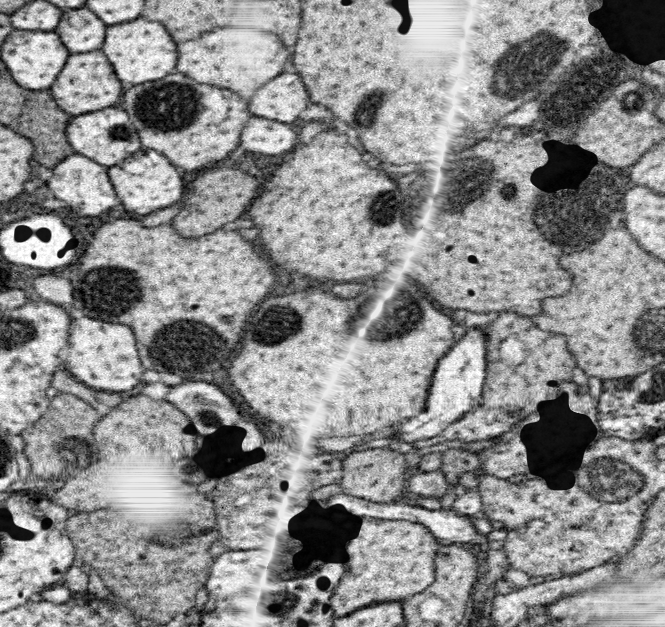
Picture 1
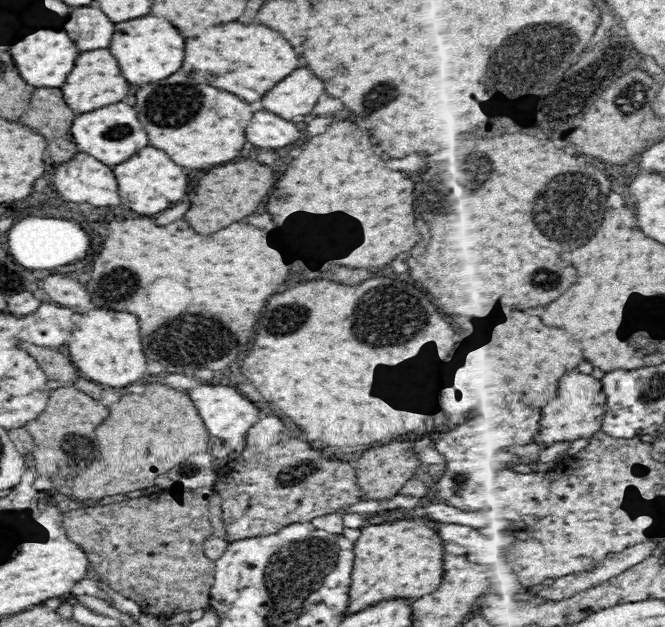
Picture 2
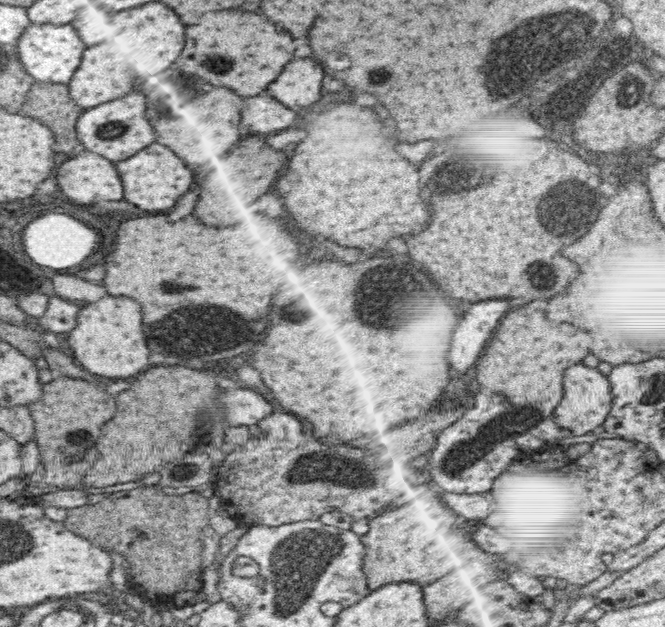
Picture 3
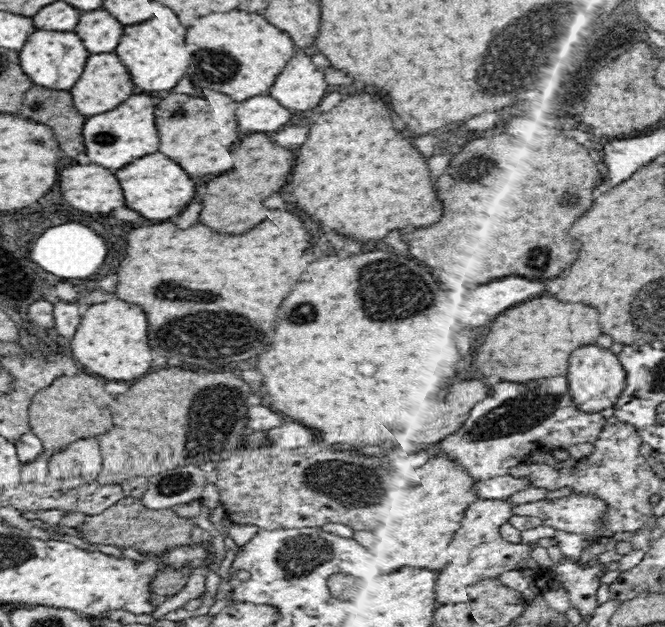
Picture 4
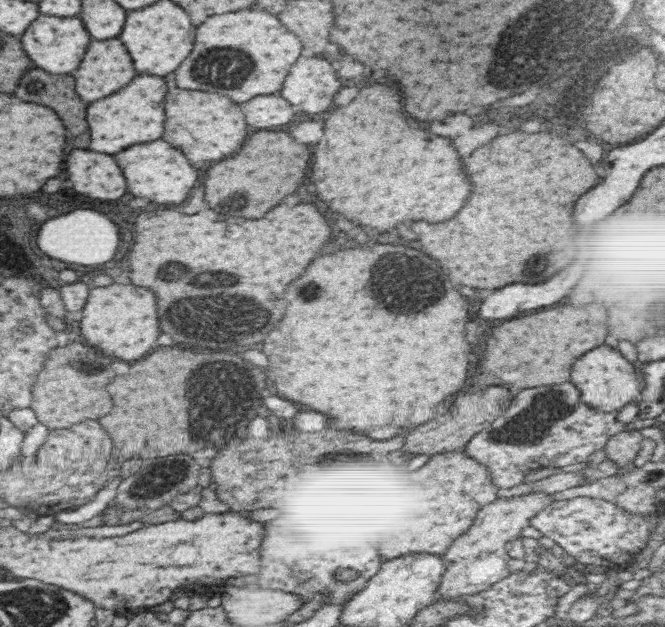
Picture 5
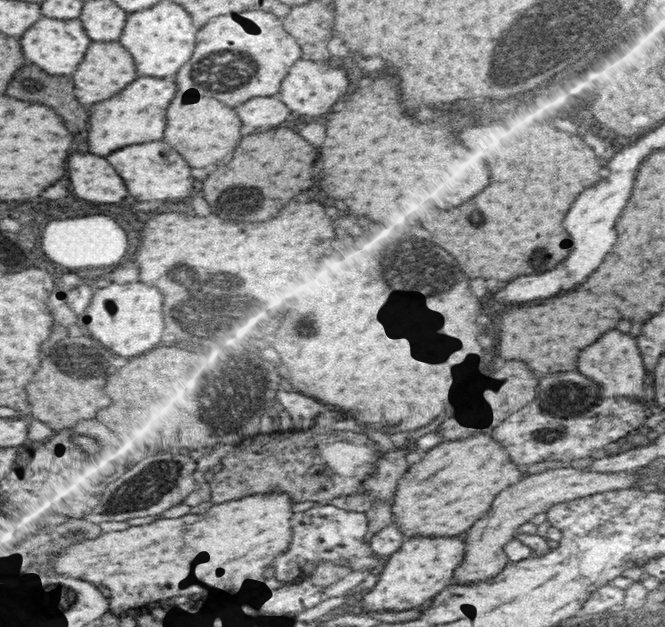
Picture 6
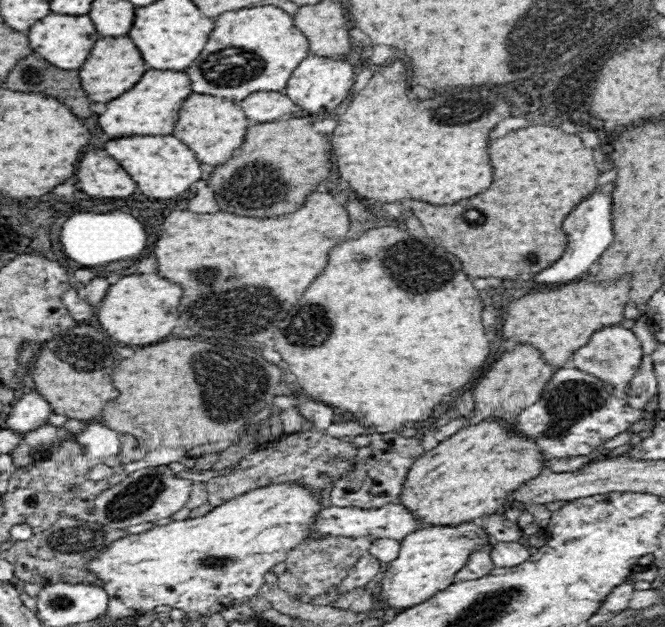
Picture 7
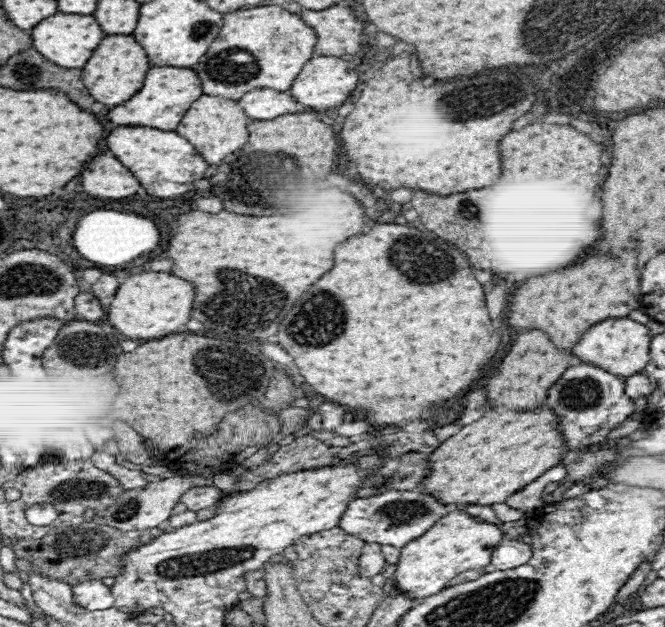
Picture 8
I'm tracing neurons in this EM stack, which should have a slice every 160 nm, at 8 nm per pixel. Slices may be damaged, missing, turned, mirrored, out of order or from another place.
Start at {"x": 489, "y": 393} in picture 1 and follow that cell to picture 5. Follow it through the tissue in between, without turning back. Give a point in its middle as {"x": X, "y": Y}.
{"x": 538, "y": 350}

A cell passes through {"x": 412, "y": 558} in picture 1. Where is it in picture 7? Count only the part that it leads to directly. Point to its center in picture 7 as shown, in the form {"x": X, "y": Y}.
{"x": 474, "y": 472}

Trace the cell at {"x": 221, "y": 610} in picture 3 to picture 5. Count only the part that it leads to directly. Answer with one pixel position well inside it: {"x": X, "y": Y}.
{"x": 248, "y": 608}

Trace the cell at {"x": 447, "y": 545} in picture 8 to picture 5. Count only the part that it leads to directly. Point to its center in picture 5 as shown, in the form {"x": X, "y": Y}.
{"x": 405, "y": 586}

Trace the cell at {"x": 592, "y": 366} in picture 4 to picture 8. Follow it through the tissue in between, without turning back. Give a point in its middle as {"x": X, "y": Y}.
{"x": 621, "y": 346}

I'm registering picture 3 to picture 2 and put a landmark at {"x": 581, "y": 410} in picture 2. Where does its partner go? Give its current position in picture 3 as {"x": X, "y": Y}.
{"x": 580, "y": 412}

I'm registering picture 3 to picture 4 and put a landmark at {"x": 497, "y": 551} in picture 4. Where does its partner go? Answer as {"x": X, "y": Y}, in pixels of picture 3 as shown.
{"x": 495, "y": 560}

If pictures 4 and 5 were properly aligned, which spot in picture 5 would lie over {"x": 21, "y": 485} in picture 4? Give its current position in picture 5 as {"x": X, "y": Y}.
{"x": 20, "y": 472}

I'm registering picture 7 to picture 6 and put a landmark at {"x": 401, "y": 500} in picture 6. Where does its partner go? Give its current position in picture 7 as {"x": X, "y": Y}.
{"x": 397, "y": 504}

